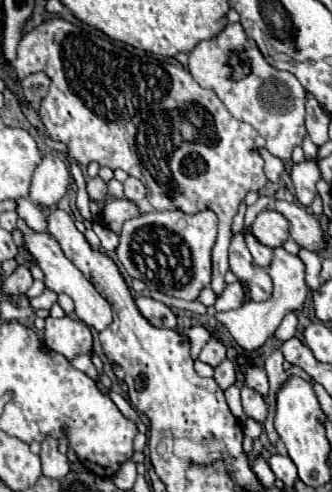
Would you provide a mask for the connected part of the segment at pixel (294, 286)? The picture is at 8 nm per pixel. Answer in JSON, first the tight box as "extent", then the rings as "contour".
{"extent":[215,248,309,356],"contour":[[[283,248],[273,250],[273,262],[267,268],[267,274],[273,280],[273,294],[271,294],[269,300],[259,302],[259,304],[243,304],[237,310],[215,314],[217,322],[221,322],[229,330],[229,334],[235,338],[235,342],[249,356],[253,356],[275,334],[283,316],[293,312],[293,310],[299,310],[309,296],[309,290],[307,290],[307,284],[305,284],[305,264],[299,258],[295,258],[293,254],[289,254],[287,250],[283,250]]]}

